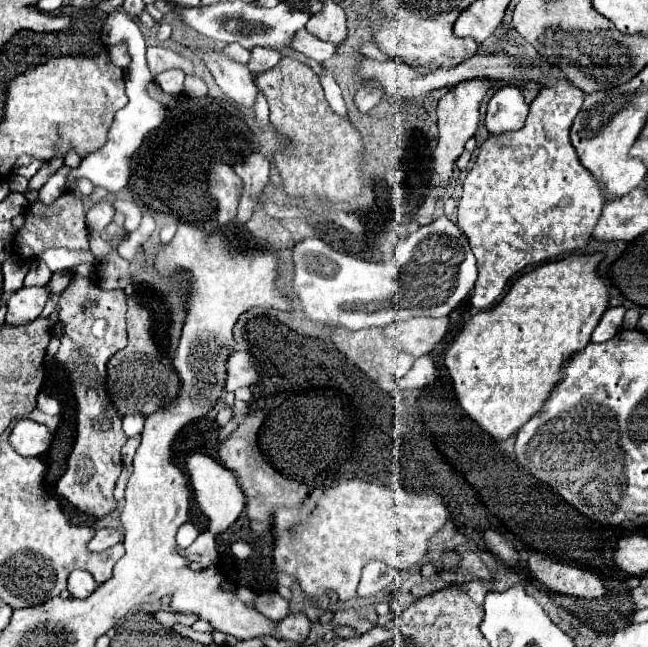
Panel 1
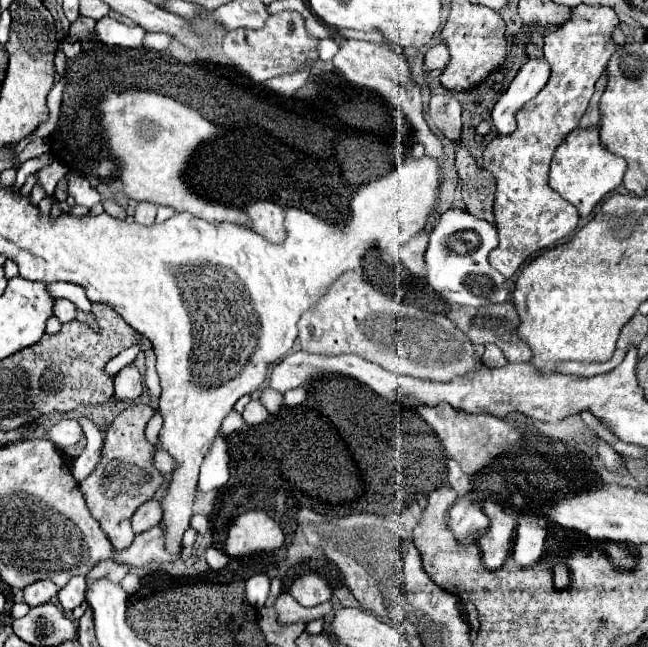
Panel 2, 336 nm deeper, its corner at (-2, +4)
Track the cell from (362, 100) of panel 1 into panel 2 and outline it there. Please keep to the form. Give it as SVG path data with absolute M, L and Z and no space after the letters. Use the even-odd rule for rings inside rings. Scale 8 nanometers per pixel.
M437 43L433 47L429 47L429 51L425 53L425 61L423 61L423 71L433 71L433 69L443 69L447 65L449 59L449 51L443 43Z

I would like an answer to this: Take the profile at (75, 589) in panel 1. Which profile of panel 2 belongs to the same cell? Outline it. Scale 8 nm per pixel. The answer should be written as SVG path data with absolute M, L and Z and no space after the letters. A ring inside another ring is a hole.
M81 575L71 577L71 581L57 593L57 597L59 597L59 605L65 611L71 611L73 607L81 605L85 599L85 577Z

